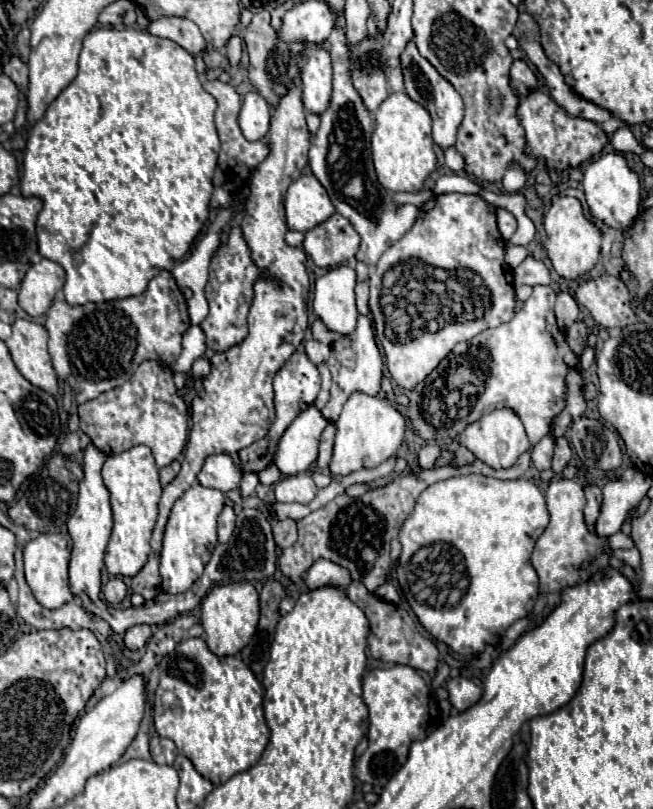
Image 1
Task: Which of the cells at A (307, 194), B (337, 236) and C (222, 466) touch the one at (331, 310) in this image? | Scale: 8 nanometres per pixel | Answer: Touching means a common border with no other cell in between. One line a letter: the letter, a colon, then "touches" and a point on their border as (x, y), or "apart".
A: apart
B: touches (336, 266)
C: apart

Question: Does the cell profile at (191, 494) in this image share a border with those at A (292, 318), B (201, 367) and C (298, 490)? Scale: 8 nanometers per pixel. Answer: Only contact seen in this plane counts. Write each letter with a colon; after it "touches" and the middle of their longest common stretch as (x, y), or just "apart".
A: touches (163, 535)
B: apart
C: apart

